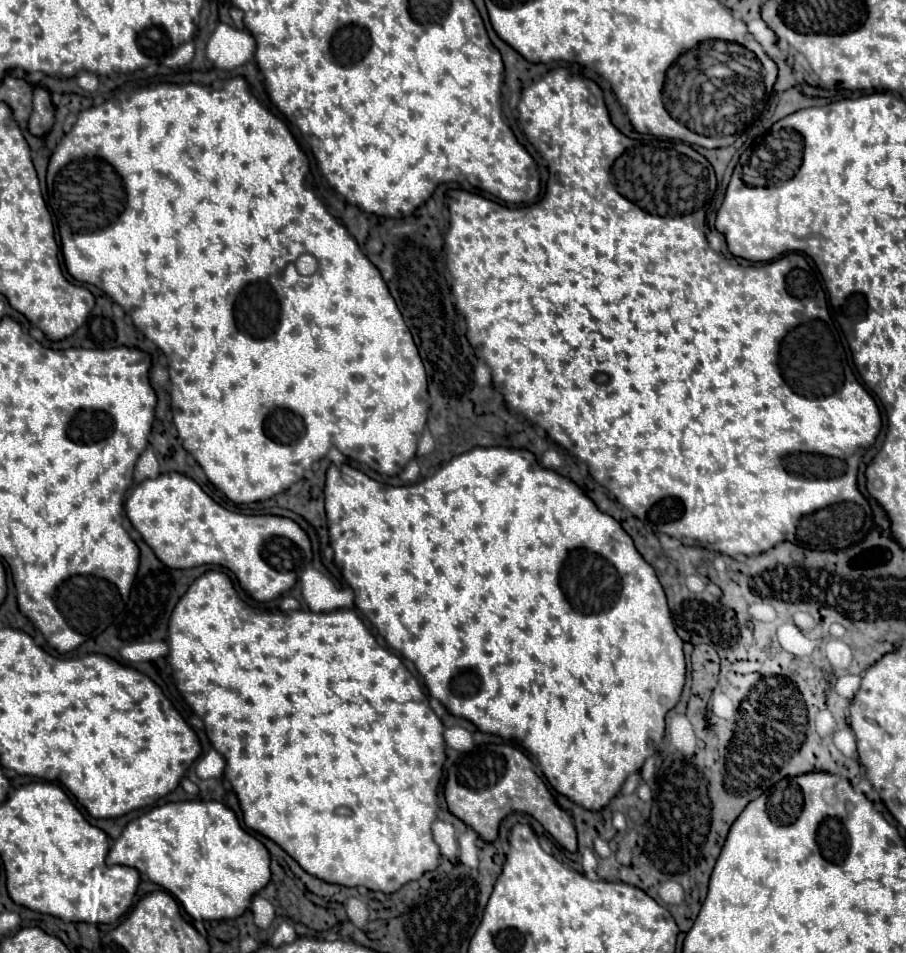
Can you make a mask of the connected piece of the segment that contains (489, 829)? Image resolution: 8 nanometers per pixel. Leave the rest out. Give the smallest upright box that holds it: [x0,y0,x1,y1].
[445,744,577,852]

